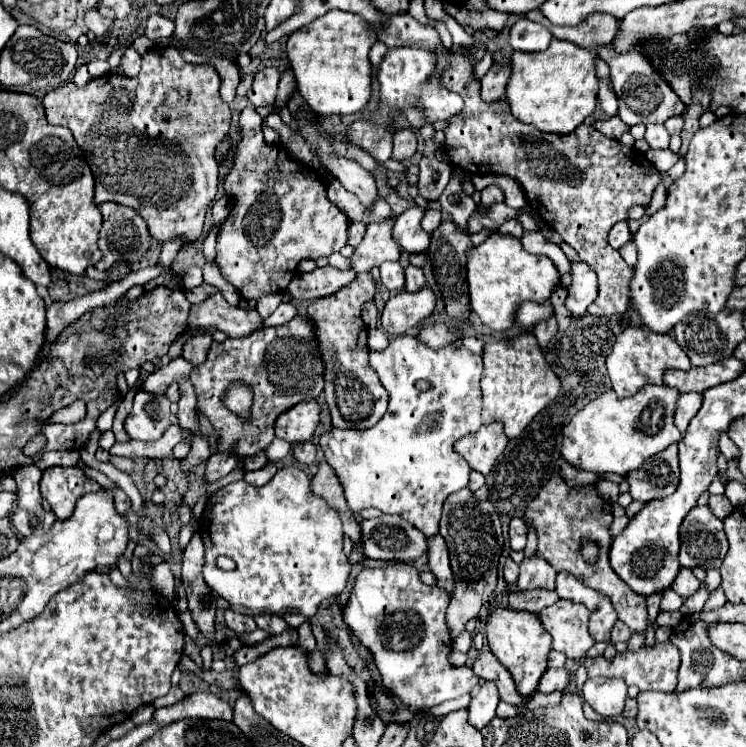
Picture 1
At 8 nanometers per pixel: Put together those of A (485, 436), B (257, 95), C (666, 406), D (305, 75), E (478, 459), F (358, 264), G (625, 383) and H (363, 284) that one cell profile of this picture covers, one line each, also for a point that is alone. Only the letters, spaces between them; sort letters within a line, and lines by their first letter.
A E
B
C
D
F
G
H

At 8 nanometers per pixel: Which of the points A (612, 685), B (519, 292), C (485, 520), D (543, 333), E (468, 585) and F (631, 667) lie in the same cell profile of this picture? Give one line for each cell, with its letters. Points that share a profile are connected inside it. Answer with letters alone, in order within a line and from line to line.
A
B
C E
D
F

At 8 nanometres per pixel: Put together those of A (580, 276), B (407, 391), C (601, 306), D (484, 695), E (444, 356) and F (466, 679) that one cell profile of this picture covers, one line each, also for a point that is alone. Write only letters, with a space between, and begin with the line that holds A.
A
B E
C
D
F

